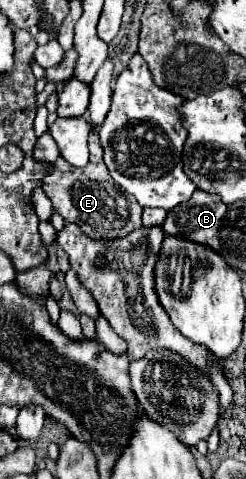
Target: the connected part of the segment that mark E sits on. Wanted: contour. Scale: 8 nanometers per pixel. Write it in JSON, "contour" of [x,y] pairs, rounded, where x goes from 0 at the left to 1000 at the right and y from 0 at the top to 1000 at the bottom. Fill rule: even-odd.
{"contour":[[[386,276],[362,280],[362,313],[370,330],[362,342],[337,351],[305,351],[256,330],[224,334],[207,363],[191,367],[191,388],[175,388],[175,397],[215,422],[224,443],[248,447],[264,463],[305,463],[354,493],[394,501],[500,497],[508,489],[573,472],[581,434],[565,430],[565,422],[549,422],[549,413],[533,413],[533,405],[492,397],[443,367],[443,355],[419,338],[419,309]]]}

